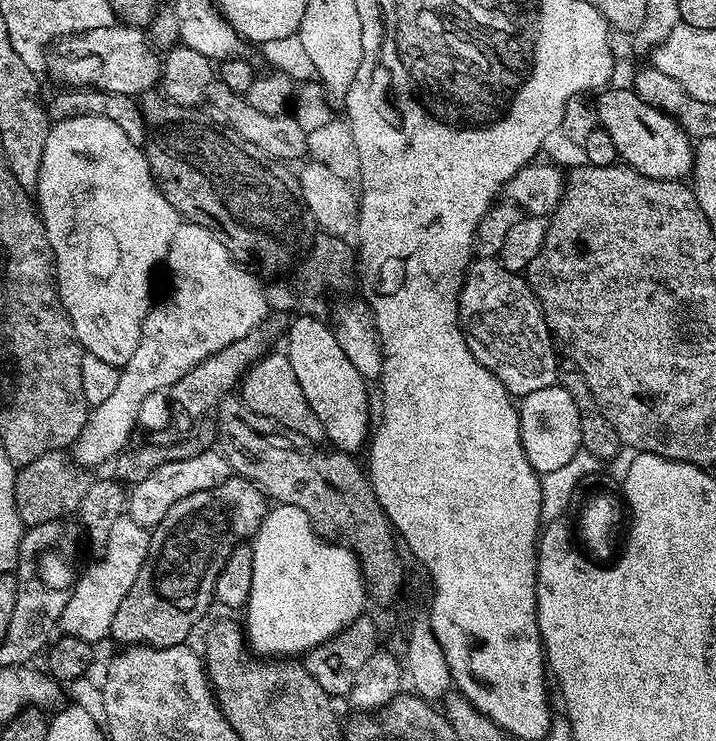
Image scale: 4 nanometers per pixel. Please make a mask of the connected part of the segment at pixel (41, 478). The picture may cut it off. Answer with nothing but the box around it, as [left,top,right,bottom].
[14,451,89,528]

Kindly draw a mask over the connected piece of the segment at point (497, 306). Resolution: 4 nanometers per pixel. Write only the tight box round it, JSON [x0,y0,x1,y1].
[459,259,560,398]

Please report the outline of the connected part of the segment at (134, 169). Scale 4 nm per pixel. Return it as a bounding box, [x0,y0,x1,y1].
[34,116,178,366]

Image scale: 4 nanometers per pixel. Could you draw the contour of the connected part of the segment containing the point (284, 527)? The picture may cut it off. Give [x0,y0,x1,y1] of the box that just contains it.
[246,504,366,658]

